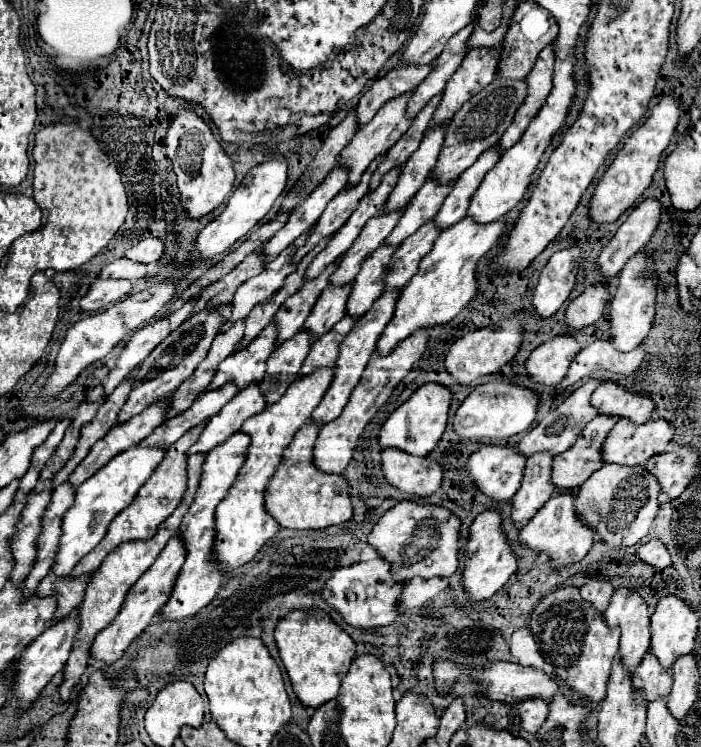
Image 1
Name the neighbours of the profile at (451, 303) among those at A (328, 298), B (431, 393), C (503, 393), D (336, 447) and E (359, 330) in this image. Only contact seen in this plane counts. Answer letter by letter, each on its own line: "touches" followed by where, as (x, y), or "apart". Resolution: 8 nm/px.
A: apart
B: apart
C: apart
D: touches (401, 340)
E: touches (389, 321)

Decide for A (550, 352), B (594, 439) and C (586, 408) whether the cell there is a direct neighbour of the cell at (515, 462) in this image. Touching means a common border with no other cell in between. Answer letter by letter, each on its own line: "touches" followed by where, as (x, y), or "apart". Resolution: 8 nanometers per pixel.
A: apart
B: apart
C: touches (521, 452)

